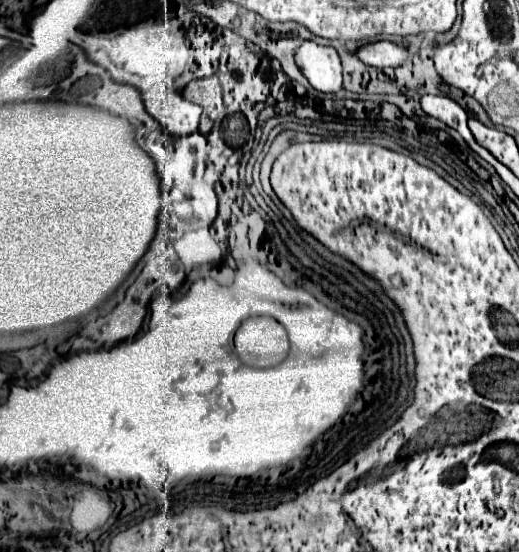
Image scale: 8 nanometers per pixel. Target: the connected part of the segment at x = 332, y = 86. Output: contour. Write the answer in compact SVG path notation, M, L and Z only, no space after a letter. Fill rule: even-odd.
M303 41L295 55L295 61L313 89L321 93L337 93L343 87L341 61L333 47Z

